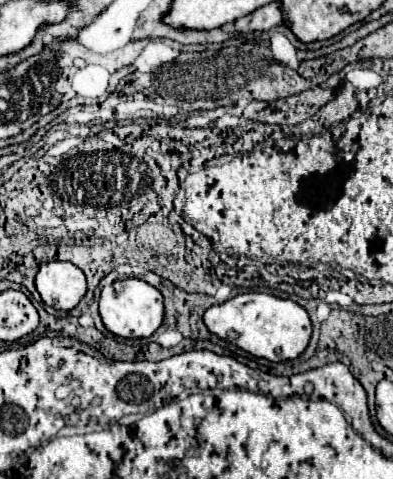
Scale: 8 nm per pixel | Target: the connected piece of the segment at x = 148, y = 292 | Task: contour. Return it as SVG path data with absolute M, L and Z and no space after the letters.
M141 279L113 281L111 285L105 285L101 289L99 313L101 313L105 327L117 337L125 337L125 339L151 337L157 331L157 327L163 323L163 311L165 309L163 309L161 291Z

